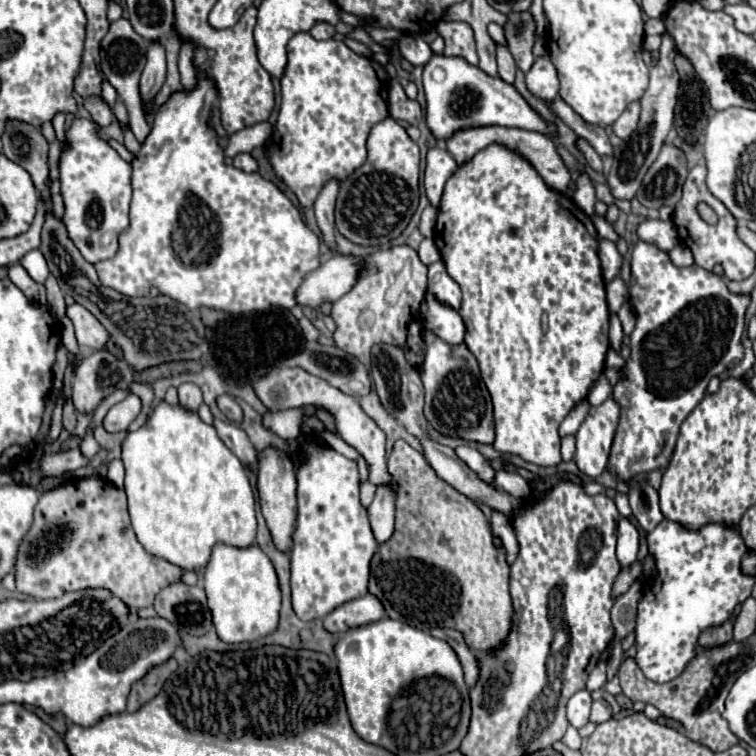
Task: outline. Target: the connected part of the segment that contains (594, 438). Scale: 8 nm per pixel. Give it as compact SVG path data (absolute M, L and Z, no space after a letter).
M612 397L598 407L590 407L586 421L580 425L576 433L574 461L588 477L598 477L606 469L616 425L618 405Z

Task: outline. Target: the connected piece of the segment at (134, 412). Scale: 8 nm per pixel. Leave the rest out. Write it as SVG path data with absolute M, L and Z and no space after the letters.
M128 395L124 401L110 407L102 425L108 433L126 431L128 425L138 417L138 413L140 413L140 399L136 395Z

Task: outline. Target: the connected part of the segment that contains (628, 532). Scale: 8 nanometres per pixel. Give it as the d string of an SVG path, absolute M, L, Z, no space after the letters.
M628 519L618 521L618 545L616 545L616 557L622 567L628 567L636 561L638 553L638 531Z

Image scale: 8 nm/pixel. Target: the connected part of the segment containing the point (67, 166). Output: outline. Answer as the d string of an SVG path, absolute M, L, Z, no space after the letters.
M76 117L70 129L66 129L64 137L66 137L68 147L60 155L60 193L64 199L62 225L66 227L70 239L74 241L80 255L88 263L110 259L114 257L118 249L118 235L128 227L128 207L130 207L130 195L132 195L132 185L130 185L132 167L108 145L108 141L100 137L98 125L90 119Z

